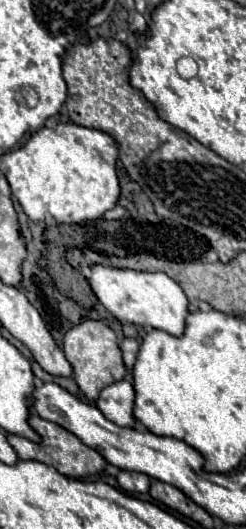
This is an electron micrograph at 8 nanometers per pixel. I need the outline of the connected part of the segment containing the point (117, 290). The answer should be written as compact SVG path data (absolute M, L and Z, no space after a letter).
M93 264L89 284L97 300L119 320L131 322L135 326L159 328L173 336L181 336L185 328L185 318L189 314L189 300L181 286L171 280L165 272L141 272L131 268L111 268Z

